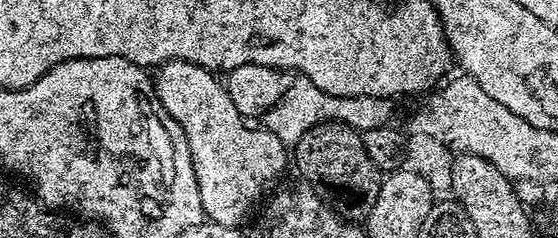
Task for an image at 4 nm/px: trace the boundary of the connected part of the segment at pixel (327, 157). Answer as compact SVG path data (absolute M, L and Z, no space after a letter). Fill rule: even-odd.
M317 124L312 126L292 146L292 164L298 167L305 183L313 188L327 204L338 214L350 222L365 222L372 214L372 206L376 206L380 173L372 166L372 158L364 150L362 133L355 128L343 124ZM325 164L346 164L346 180L337 180L330 176Z

